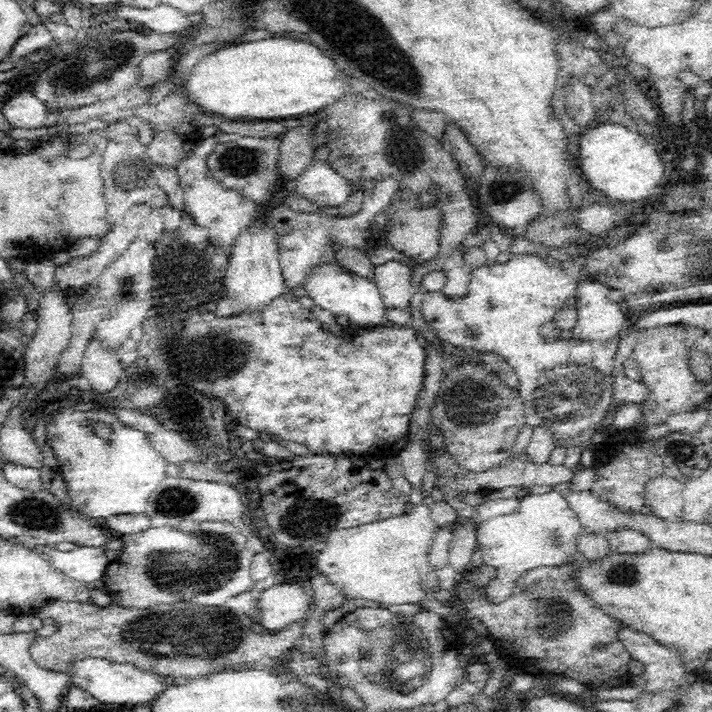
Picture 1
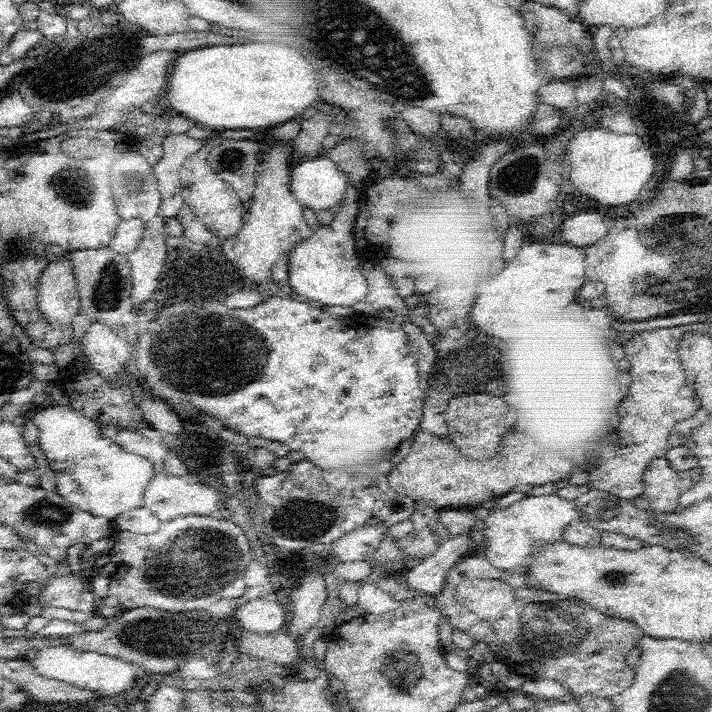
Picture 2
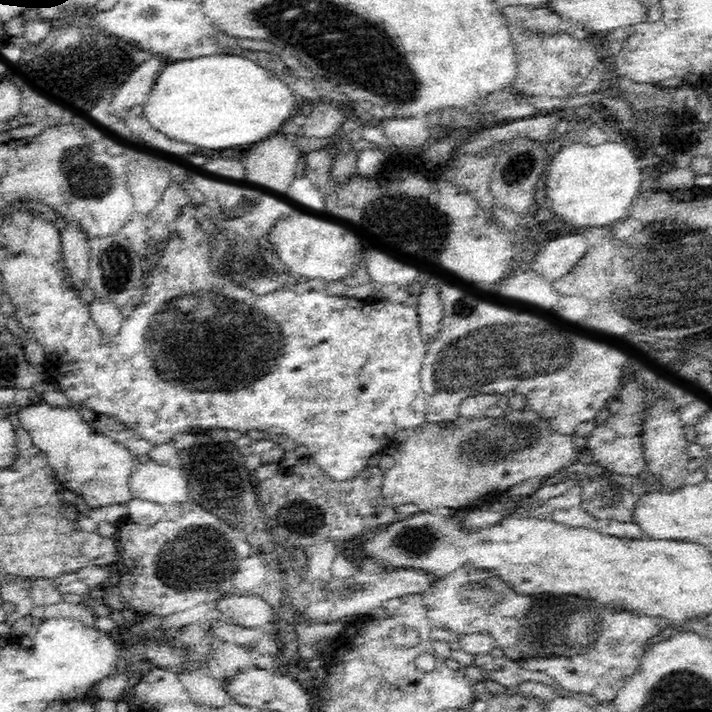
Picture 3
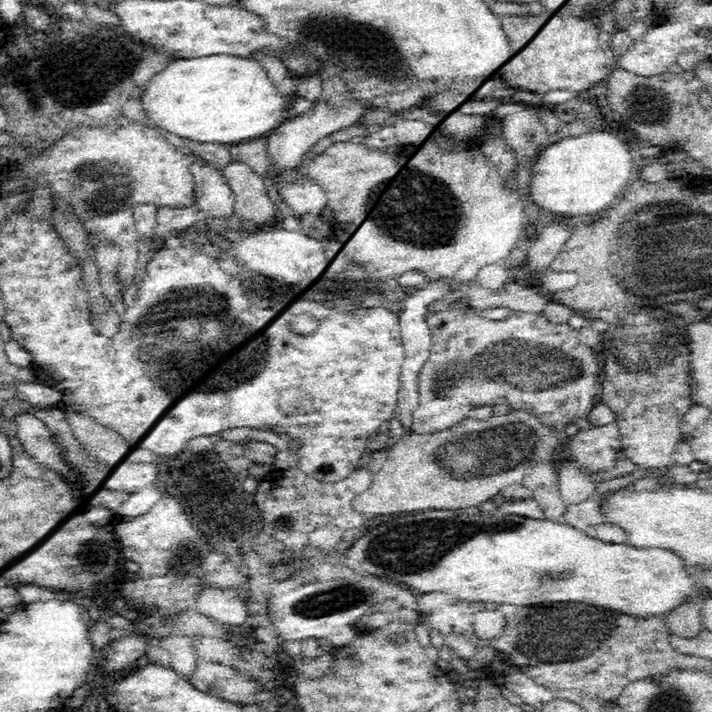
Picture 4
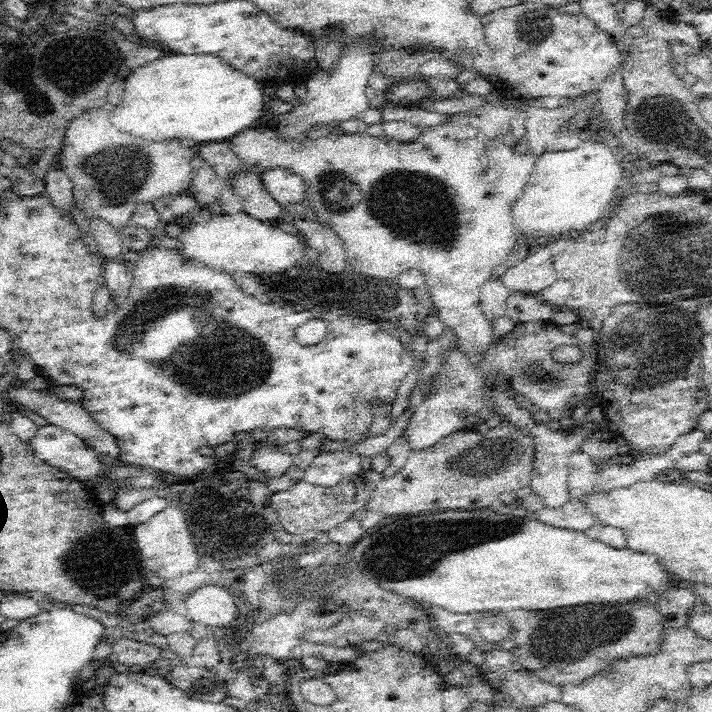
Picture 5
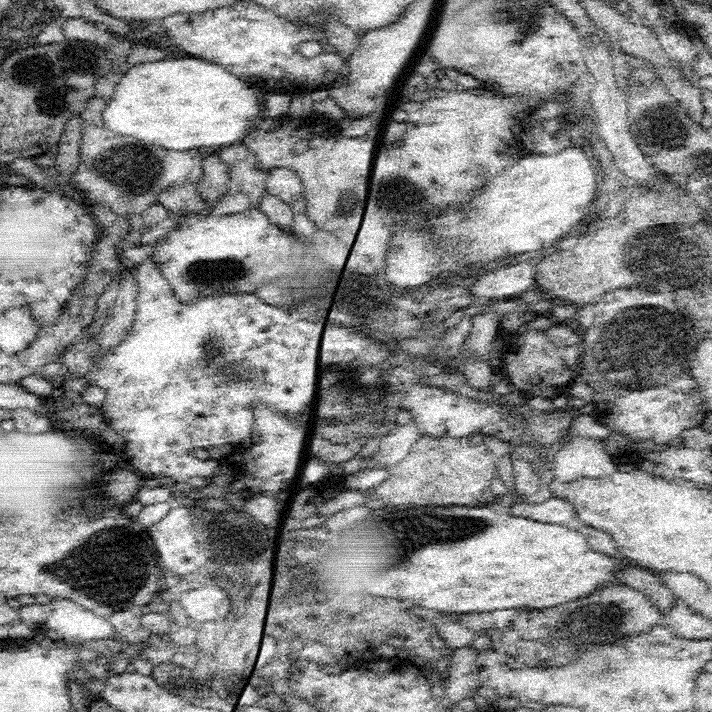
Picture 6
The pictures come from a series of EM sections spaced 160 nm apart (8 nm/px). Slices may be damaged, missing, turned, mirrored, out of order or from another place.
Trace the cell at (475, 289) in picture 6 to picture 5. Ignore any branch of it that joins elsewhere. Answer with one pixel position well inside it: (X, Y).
(537, 273)

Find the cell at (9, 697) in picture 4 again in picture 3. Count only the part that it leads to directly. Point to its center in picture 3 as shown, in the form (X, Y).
(60, 659)

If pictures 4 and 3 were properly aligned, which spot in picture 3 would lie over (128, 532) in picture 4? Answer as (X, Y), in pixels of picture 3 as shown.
(139, 535)

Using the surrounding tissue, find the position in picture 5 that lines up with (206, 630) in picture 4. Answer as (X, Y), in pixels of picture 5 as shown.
(212, 636)

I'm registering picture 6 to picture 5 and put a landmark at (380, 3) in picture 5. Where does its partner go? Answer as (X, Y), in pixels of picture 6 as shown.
(401, 10)

